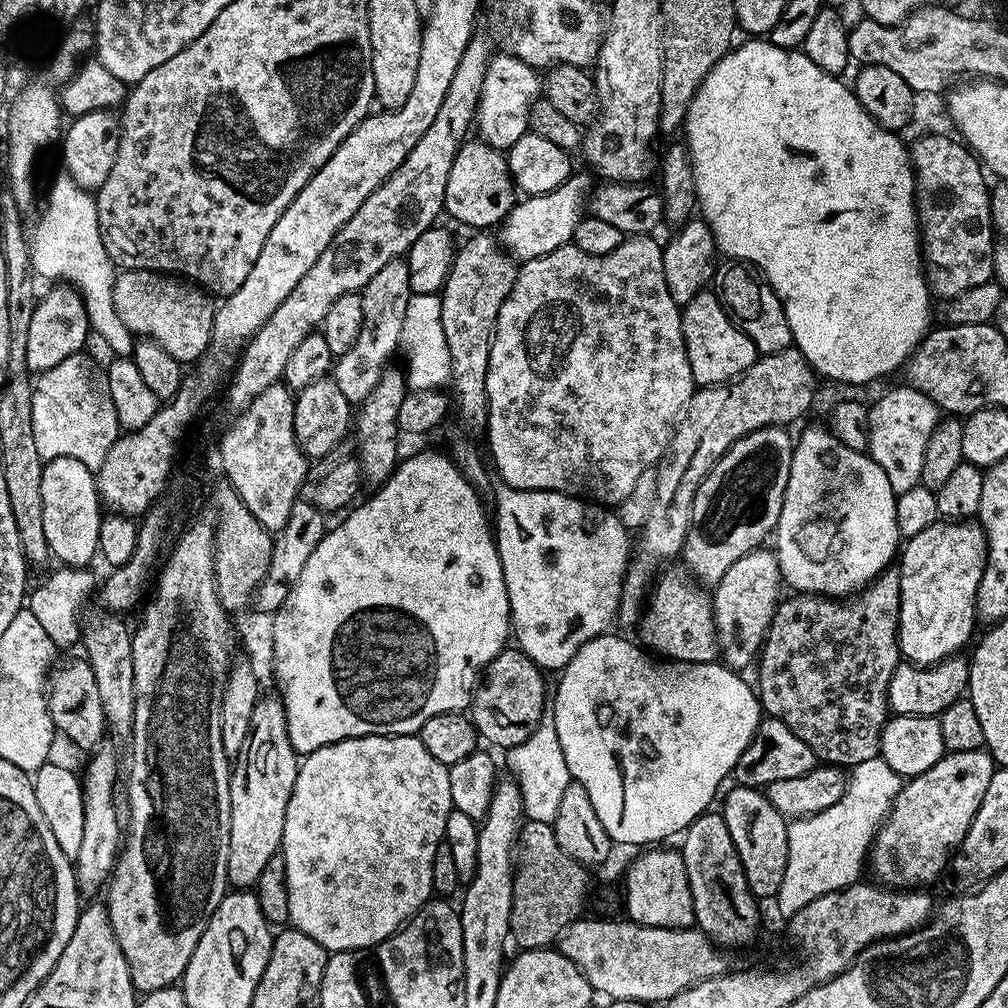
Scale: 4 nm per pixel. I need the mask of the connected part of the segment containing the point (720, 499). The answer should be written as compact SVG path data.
M769 426L766 428L759 428L750 434L746 434L742 438L738 438L728 447L726 454L722 459L715 464L710 471L708 471L706 478L700 484L698 494L694 498L692 521L688 527L688 536L684 539L682 564L701 585L715 586L715 584L717 584L722 578L722 574L726 574L726 570L730 570L730 566L734 566L734 562L738 562L738 558L742 558L746 554L750 554L756 548L761 547L761 545L765 543L764 539L766 539L767 536L769 539L769 537L775 533L776 523L782 514L782 502L784 501L784 495L786 494L786 482L790 478L790 462L792 461L792 450L794 447L794 436L791 436L788 431L789 429L784 426Z

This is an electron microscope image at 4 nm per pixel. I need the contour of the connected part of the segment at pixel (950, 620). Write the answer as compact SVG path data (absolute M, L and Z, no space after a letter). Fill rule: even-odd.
M944 520L926 526L922 534L907 537L898 556L900 570L900 655L907 663L928 667L957 655L960 647L971 641L972 627L978 624L976 595L982 582L982 574L988 557L988 543L984 529L976 522Z

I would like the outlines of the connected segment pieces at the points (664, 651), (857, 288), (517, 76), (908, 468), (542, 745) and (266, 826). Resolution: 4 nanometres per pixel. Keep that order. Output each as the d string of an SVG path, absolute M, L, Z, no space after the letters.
M683 567L667 568L655 577L646 607L638 621L639 643L649 653L672 662L711 664L717 659L718 645L709 589L697 586Z
M748 38L745 39L745 44L737 43L735 47L729 50L723 58L713 66L710 74L706 74L706 78L702 82L702 86L698 86L698 90L694 94L694 98L688 107L688 113L682 125L683 143L687 144L690 150L690 158L694 166L694 186L696 187L696 202L698 212L705 223L708 224L709 230L712 231L713 240L716 243L717 249L721 253L724 252L736 262L743 262L753 269L759 271L760 275L767 280L773 290L778 294L778 298L784 307L786 318L790 322L790 334L795 348L808 359L808 365L817 377L828 380L837 380L840 384L868 384L871 380L880 380L883 376L888 376L891 372L896 372L905 367L908 362L908 357L915 352L918 345L922 343L925 336L930 331L932 320L932 304L928 301L930 297L930 289L928 279L924 276L924 257L922 255L922 245L920 242L920 222L916 219L916 173L912 170L912 157L910 148L907 143L903 144L899 140L897 133L891 128L884 128L874 118L870 118L870 114L862 106L862 102L858 102L855 91L851 87L848 88L843 84L839 75L822 70L818 66L814 66L814 62L810 62L810 58L805 56L803 51L789 50L787 48L779 48L772 44L768 38Z
M507 54L493 55L486 70L486 82L482 86L482 98L476 111L475 131L479 139L492 148L507 150L518 142L518 138L529 135L532 103L541 99L542 76L535 68L522 62L517 56Z
M907 386L892 388L880 401L869 407L870 442L868 452L882 470L886 470L886 478L890 478L890 486L898 494L910 490L920 483L922 474L922 458L926 454L926 442L930 442L930 434L934 434L942 413L929 396Z
M541 722L534 734L518 746L507 749L508 768L511 779L515 780L522 794L522 806L527 819L534 822L546 822L552 825L556 821L558 806L562 803L562 794L566 786L573 783L566 758L562 758L562 745L558 743L558 730L551 722Z
M268 694L261 695L254 706L254 714L250 714L250 730L248 737L244 743L244 748L240 755L235 757L234 767L230 772L228 789L230 790L230 858L228 859L228 882L233 889L248 890L258 882L258 874L262 874L262 869L266 867L266 862L270 862L270 858L274 858L281 851L280 843L282 842L282 834L286 826L286 806L290 806L290 794L294 790L294 782L296 781L296 770L298 767L298 753L290 746L290 738L286 730L286 714L284 713L284 704L281 702L279 695Z

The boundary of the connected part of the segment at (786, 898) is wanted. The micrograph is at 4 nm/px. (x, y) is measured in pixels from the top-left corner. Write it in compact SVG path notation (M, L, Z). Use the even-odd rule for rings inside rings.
M880 755L875 756L851 769L846 790L834 806L789 823L786 874L782 874L782 886L774 897L784 918L790 918L814 898L849 888L861 879L860 871L865 871L876 831L892 811L901 787L902 778Z

